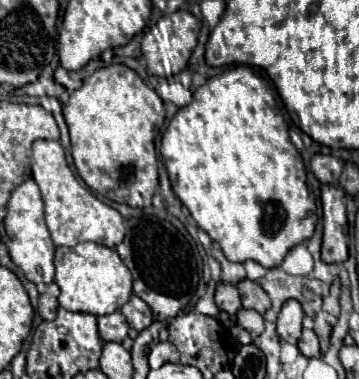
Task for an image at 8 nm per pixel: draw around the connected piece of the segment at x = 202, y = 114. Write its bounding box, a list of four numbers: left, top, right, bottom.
[162,66,318,268]

